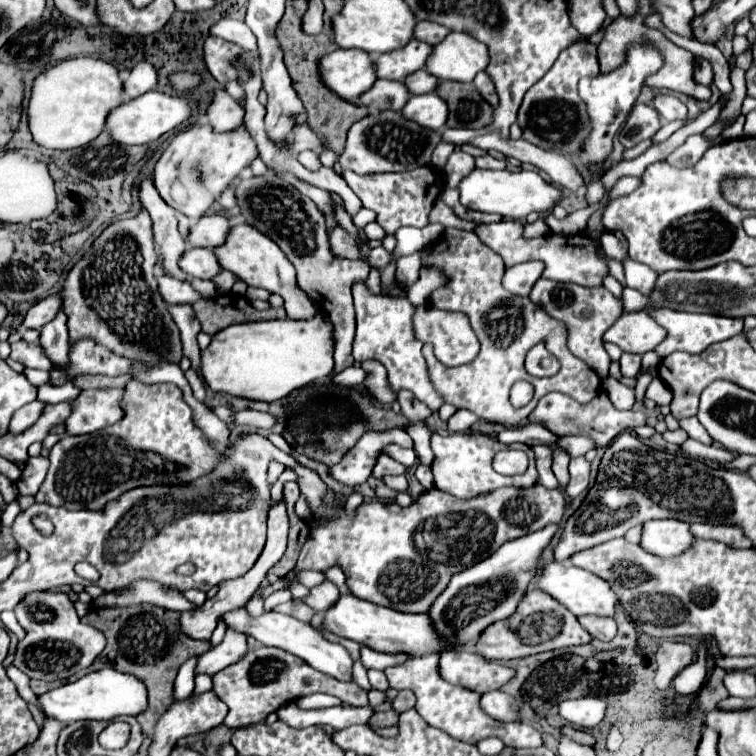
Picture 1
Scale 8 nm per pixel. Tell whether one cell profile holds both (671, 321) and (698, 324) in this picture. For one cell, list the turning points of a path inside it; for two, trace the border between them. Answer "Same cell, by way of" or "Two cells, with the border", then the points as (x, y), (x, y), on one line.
Same cell, by way of (685, 324)

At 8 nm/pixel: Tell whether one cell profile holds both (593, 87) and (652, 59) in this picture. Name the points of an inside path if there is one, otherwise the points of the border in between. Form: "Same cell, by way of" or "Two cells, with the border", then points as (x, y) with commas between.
Same cell, by way of (633, 85)

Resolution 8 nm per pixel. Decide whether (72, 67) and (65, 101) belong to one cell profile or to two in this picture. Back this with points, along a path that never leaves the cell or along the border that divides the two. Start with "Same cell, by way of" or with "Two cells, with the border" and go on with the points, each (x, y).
Same cell, by way of (63, 84)

